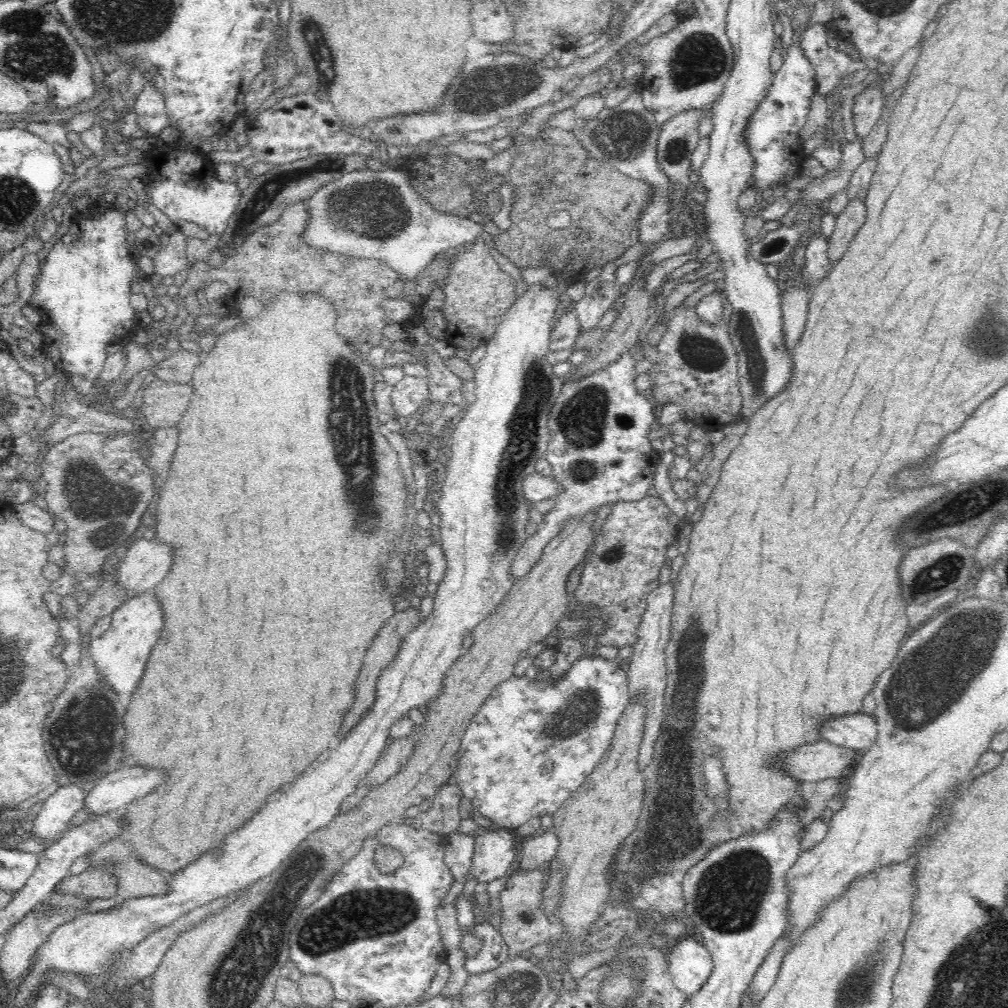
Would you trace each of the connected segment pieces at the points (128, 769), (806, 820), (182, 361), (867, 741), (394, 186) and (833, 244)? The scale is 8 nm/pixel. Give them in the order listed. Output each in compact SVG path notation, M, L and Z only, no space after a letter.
M122 766L120 770L109 772L95 783L95 787L87 792L85 799L85 810L93 815L106 815L114 812L122 813L132 802L138 798L144 798L150 794L158 784L164 784L166 776L162 770L154 768L144 768L144 766Z
M840 777L820 780L816 785L816 790L807 800L804 814L800 820L804 828L808 828L816 818L822 817L825 808L833 806L832 802L841 788Z
M180 349L152 368L153 376L169 383L190 383L194 369L200 364L202 356L196 352Z
M863 712L846 714L824 720L820 735L833 745L862 753L878 738L878 724L872 716Z
M364 169L344 174L339 180L321 187L305 202L311 218L304 230L305 234L300 237L302 243L318 246L330 252L340 252L346 256L380 258L405 280L414 280L419 276L422 270L432 264L437 254L459 248L466 243L477 242L486 236L482 224L435 210L410 185L409 174L400 169L380 170L380 172Z
M857 197L850 201L846 209L836 217L834 234L829 240L828 250L828 259L832 266L842 259L858 230L865 225L866 214L865 201Z

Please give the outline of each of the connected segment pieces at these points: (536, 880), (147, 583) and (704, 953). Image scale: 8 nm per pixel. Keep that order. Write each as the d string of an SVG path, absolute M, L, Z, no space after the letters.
M548 864L538 866L534 870L514 872L509 876L506 886L496 896L501 902L499 912L501 921L498 932L509 946L510 957L518 957L521 952L530 950L536 944L548 943L556 930L550 920L546 919L546 915L541 909L541 894L546 888L548 875Z
M137 535L122 551L122 558L116 566L117 583L126 591L130 598L136 596L136 594L142 594L146 590L151 590L154 586L158 586L166 578L170 566L172 566L170 546L156 544L154 540L145 539Z
M690 932L666 952L666 959L674 986L686 997L694 994L706 982L713 969L710 951L704 944L691 938Z

